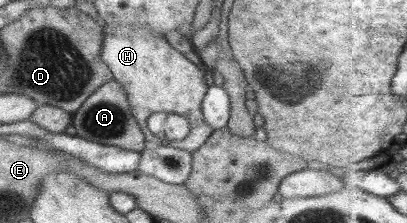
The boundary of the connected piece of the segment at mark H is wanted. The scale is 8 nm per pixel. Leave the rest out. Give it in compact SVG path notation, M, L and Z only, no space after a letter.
M116 27L105 31L100 59L111 72L113 80L123 86L121 89L127 96L131 116L135 118L145 140L154 145L165 142L153 135L146 125L149 115L157 112L177 113L187 119L189 133L171 143L175 148L194 152L211 135L214 129L203 121L201 115L201 101L208 87L203 78L204 72L199 65L193 65L189 59L173 50L159 32L144 31L138 27Z

